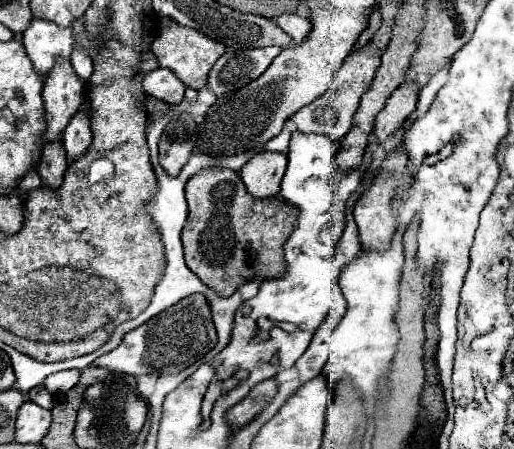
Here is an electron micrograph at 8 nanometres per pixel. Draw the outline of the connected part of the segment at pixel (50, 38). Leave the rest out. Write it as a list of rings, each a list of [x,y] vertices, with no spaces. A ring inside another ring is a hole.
[[[33,19],[23,31],[23,45],[41,75],[47,75],[57,55],[69,57],[73,49],[71,27],[57,27],[53,21]]]

